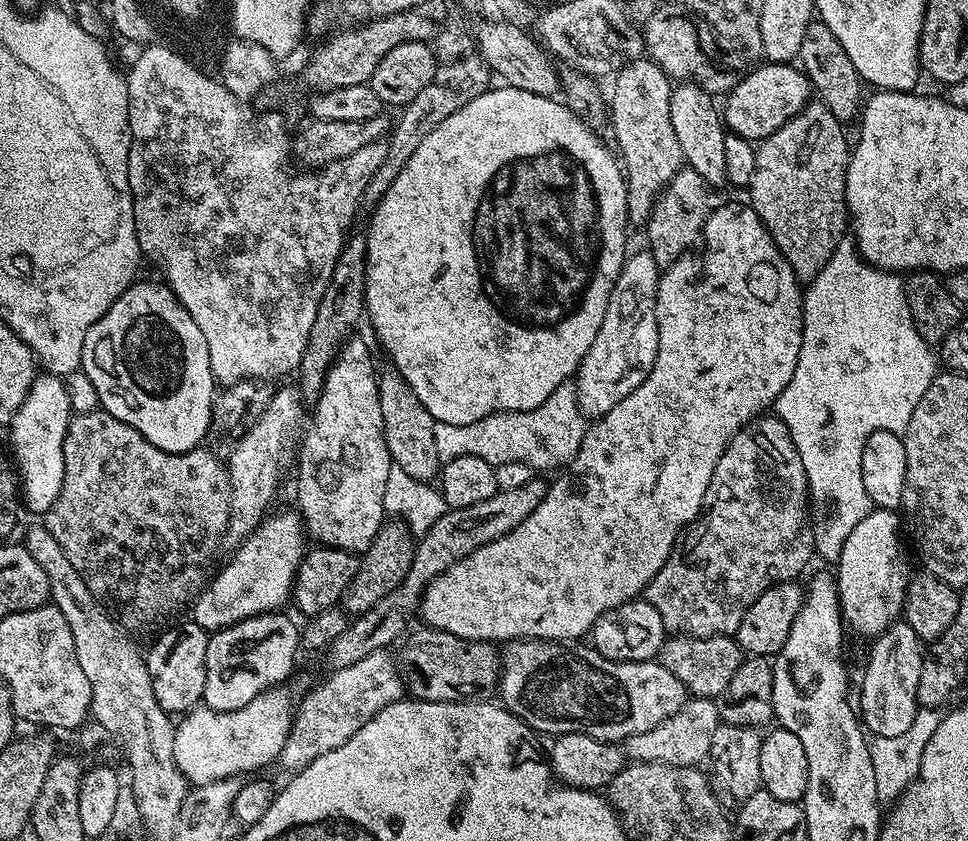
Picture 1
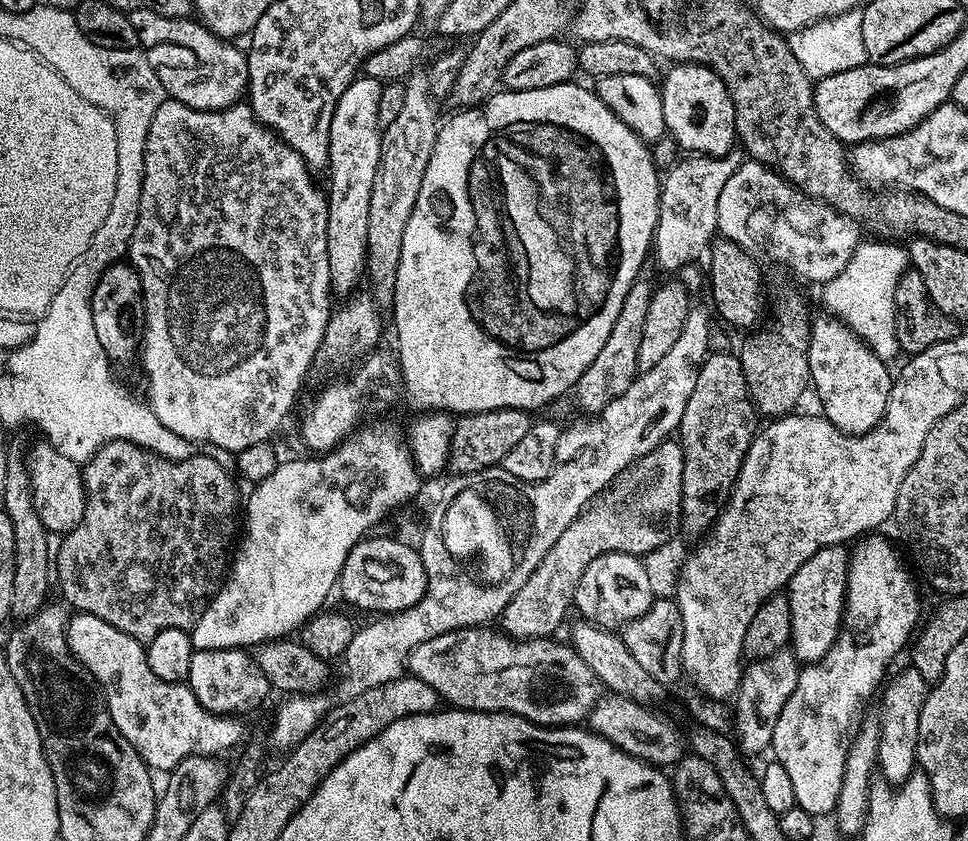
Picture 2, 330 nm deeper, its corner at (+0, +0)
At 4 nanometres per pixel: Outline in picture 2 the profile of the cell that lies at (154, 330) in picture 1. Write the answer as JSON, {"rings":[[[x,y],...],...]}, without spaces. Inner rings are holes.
{"rings":[[[128,262],[111,264],[98,278],[92,295],[94,330],[98,330],[98,342],[106,350],[109,361],[128,360],[137,355],[144,334],[144,291],[140,276]]]}

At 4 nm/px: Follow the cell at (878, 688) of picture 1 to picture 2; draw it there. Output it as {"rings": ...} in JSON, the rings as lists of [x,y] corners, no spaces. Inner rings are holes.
{"rings":[[[905,667],[905,672],[900,672],[892,681],[887,681],[884,692],[884,705],[880,708],[878,719],[880,722],[880,759],[878,761],[879,769],[884,772],[883,779],[889,785],[899,786],[912,775],[914,769],[917,767],[916,763],[916,747],[918,746],[918,718],[922,714],[922,706],[928,697],[929,685],[922,678],[922,674],[918,674],[918,670],[914,667]]]}

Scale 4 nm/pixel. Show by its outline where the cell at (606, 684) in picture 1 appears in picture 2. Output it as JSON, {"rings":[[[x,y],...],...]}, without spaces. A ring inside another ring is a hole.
{"rings":[[[492,626],[459,628],[422,642],[408,656],[406,665],[411,675],[436,691],[441,701],[449,700],[456,710],[473,712],[510,712],[534,724],[545,726],[576,726],[587,721],[592,708],[602,695],[600,680],[572,648],[571,643],[559,644],[559,639],[517,640]]]}

